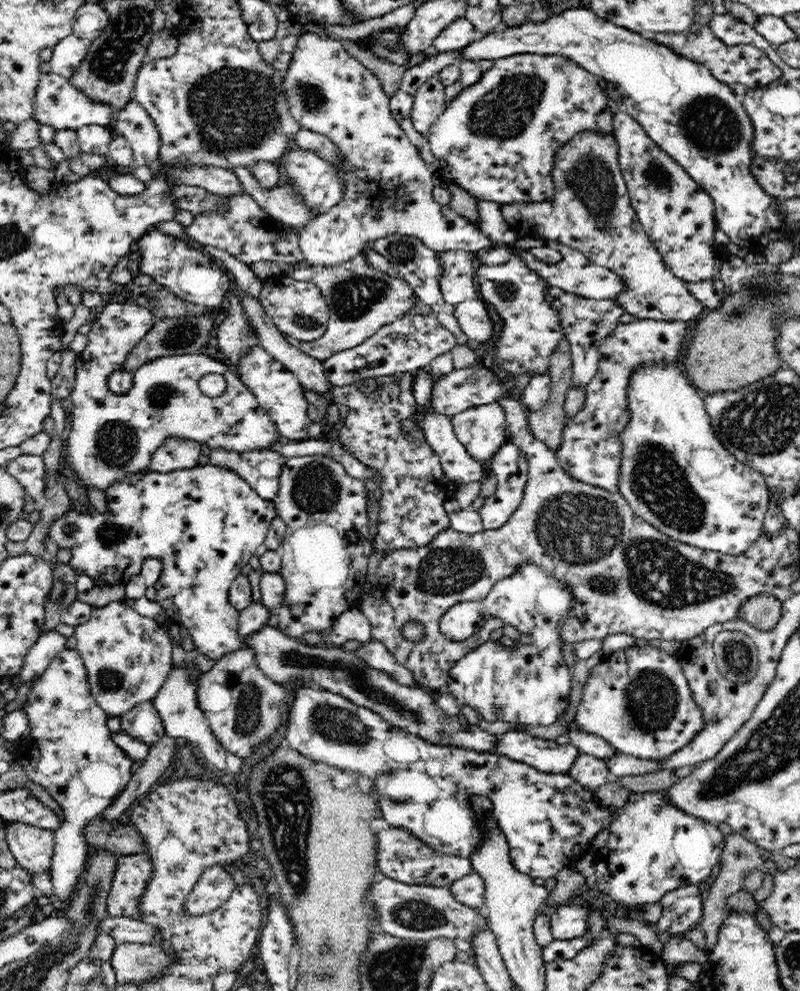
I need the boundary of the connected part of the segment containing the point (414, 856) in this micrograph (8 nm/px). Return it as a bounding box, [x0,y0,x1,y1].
[370,820,475,887]

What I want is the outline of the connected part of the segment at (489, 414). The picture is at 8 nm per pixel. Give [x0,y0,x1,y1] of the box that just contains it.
[451,401,508,465]

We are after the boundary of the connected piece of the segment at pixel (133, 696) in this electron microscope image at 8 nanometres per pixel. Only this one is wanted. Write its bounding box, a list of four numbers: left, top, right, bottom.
[73,601,174,718]

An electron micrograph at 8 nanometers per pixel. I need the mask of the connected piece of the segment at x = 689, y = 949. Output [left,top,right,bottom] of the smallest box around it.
[659,935,709,968]

